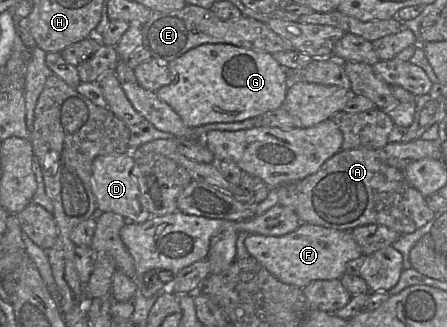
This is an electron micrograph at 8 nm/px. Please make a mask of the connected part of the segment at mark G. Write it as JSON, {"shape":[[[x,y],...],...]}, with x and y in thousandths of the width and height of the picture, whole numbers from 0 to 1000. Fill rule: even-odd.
{"shape":[[[454,135],[441,141],[378,193],[383,254],[351,281],[358,306],[374,315],[425,391],[470,376],[539,373],[579,358],[631,327],[644,275],[638,214],[597,159],[566,156],[519,135]]]}

